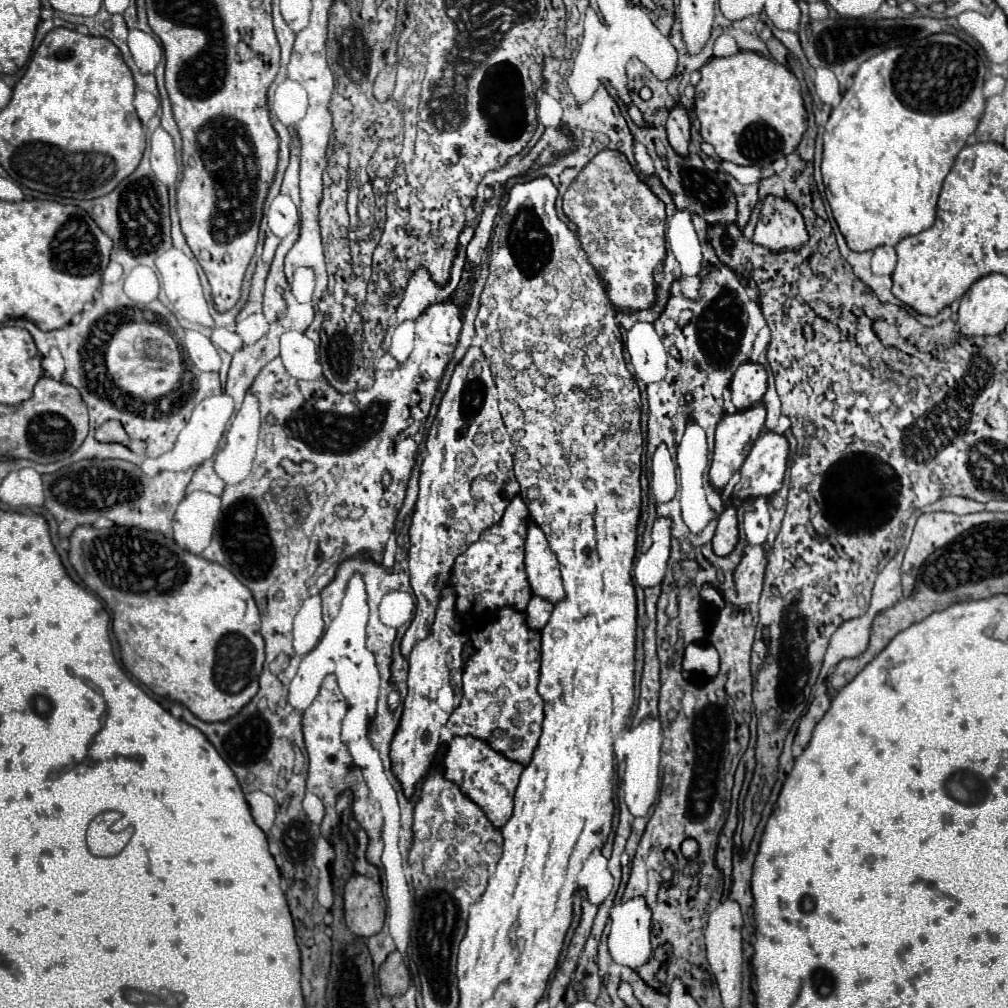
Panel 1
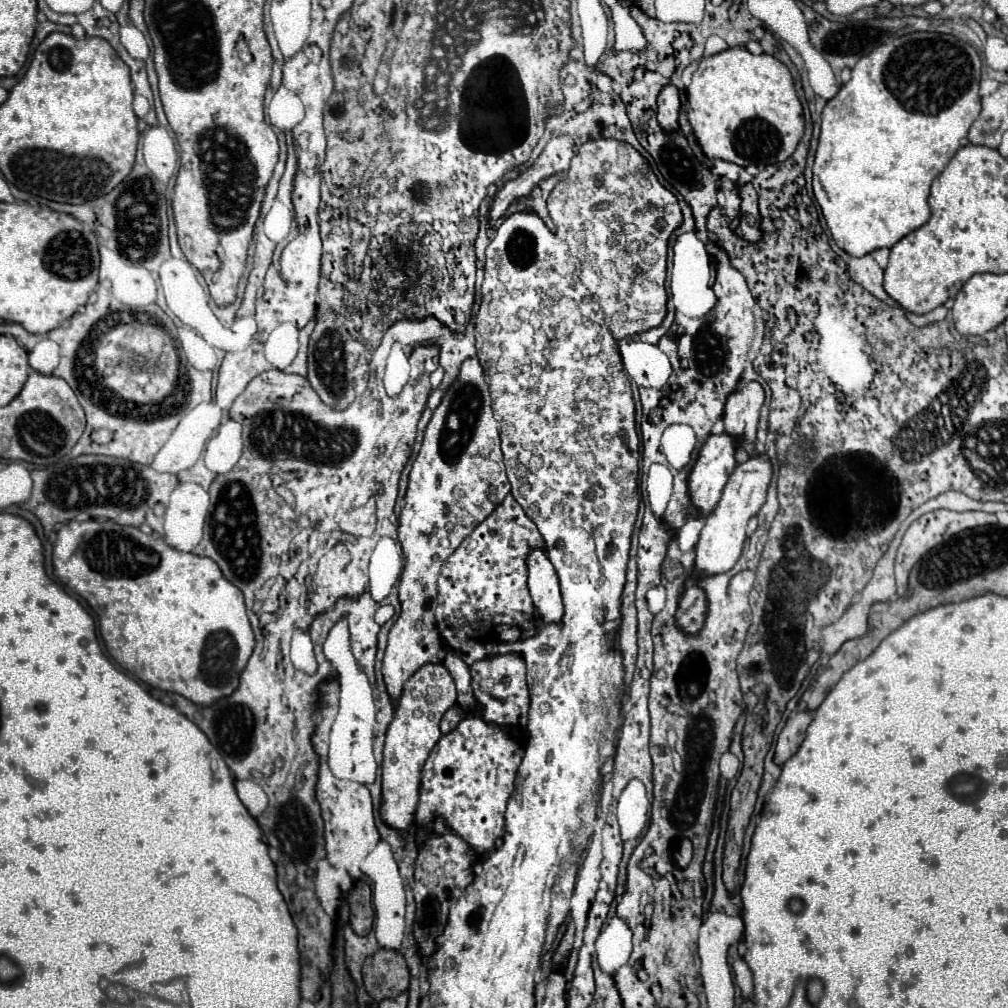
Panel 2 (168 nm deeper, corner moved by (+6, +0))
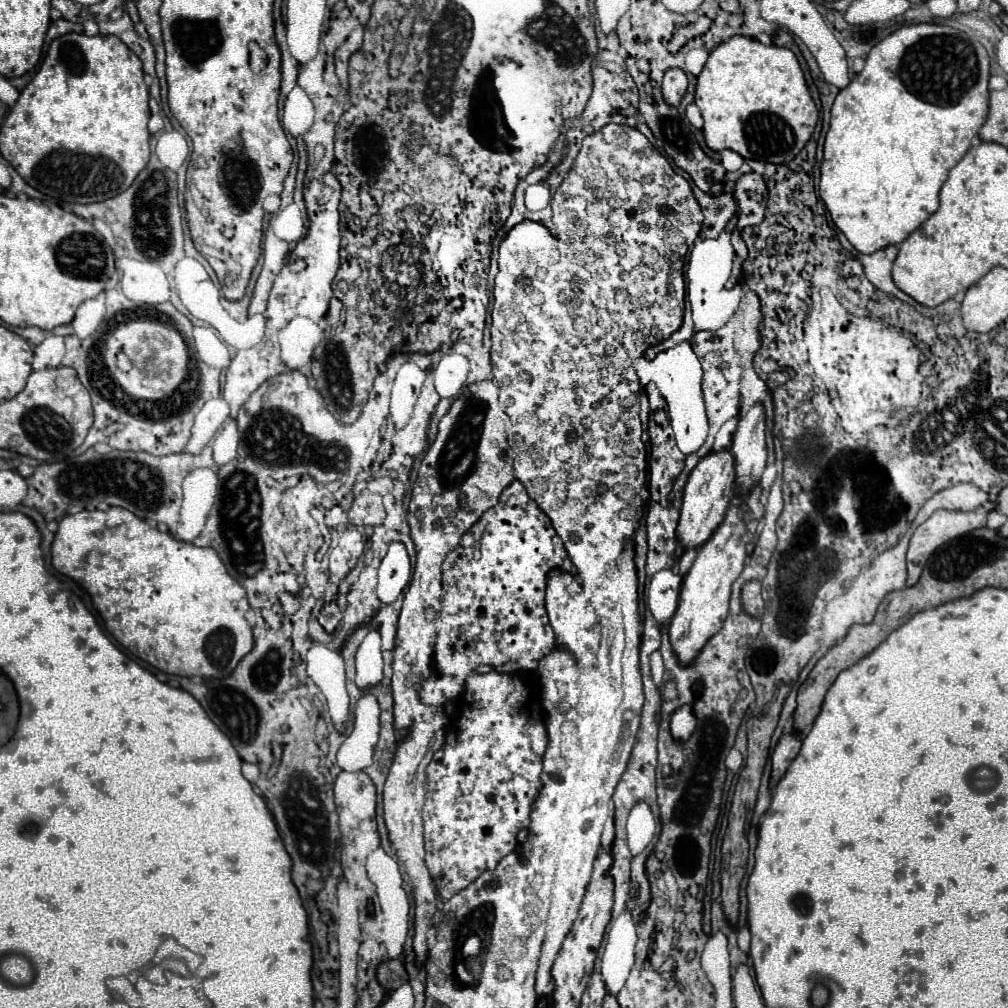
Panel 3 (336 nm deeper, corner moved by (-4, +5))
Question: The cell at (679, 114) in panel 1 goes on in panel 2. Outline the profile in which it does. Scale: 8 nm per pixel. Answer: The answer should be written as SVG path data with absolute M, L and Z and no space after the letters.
M666 85L658 95L658 123L662 125L662 129L666 129L666 133L670 133L670 129L680 129L678 115L680 93L674 85Z

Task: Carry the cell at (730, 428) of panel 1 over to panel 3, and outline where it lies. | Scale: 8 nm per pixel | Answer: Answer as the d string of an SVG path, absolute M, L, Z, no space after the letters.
M730 450L708 454L692 470L688 484L684 488L680 522L678 522L678 528L676 528L676 540L684 550L700 548L714 534L714 530L722 524L724 514L726 514L730 500L734 496L734 482L736 482L734 458L732 458Z

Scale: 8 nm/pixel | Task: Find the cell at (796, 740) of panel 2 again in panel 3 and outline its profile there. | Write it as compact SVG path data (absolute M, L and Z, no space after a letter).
M786 734L780 738L778 746L774 748L774 754L772 754L772 774L770 774L770 794L774 792L776 784L780 782L780 778L786 774L790 762L798 756L800 752L800 736L798 734Z

